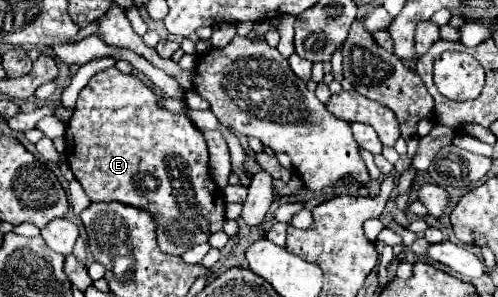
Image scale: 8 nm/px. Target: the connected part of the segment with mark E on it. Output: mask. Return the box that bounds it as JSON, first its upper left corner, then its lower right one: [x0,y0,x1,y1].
[66,67,224,255]

